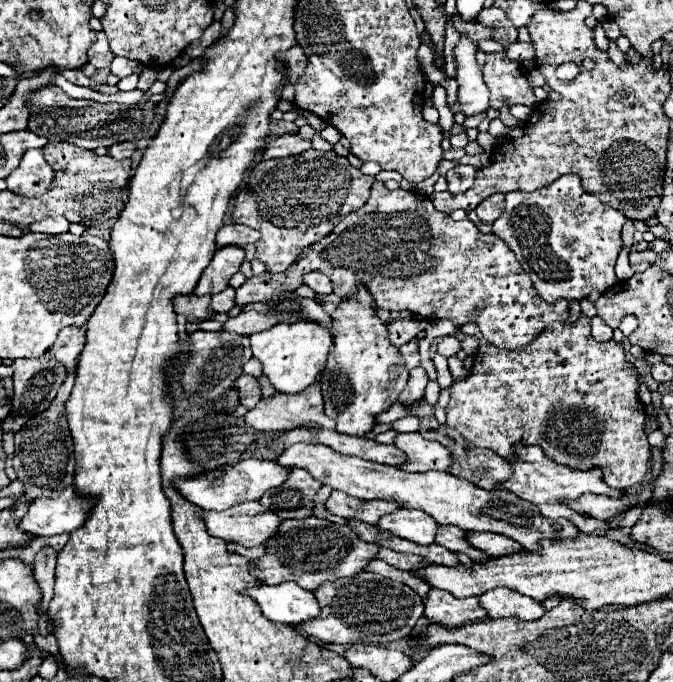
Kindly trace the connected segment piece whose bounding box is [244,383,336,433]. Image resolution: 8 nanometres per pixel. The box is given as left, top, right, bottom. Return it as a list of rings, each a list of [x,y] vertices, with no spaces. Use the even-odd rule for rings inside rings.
[[[314,383],[312,387],[306,387],[302,393],[296,395],[280,395],[276,393],[270,399],[260,399],[258,405],[254,409],[250,409],[246,415],[246,425],[250,425],[256,431],[290,431],[294,427],[302,427],[302,425],[320,425],[324,429],[336,429],[336,423],[326,417],[324,413],[324,401],[322,401],[322,393],[320,393],[320,385]],[[322,413],[322,417],[314,417]]]

